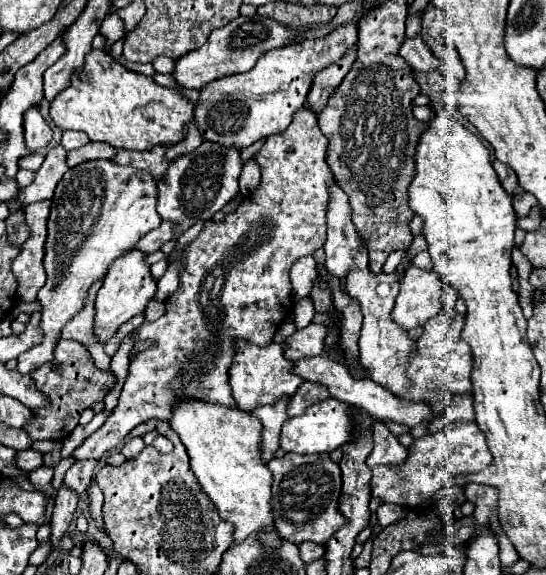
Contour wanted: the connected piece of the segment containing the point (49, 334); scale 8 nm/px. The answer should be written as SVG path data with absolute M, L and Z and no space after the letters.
M93 160L71 168L61 178L47 224L47 282L39 290L39 302L43 304L41 328L45 330L45 340L19 356L17 370L21 370L21 374L29 374L53 358L61 328L83 308L89 286L107 274L107 268L115 262L115 258L127 254L143 234L161 224L155 206L157 184L153 176L133 166L119 166L111 160Z

